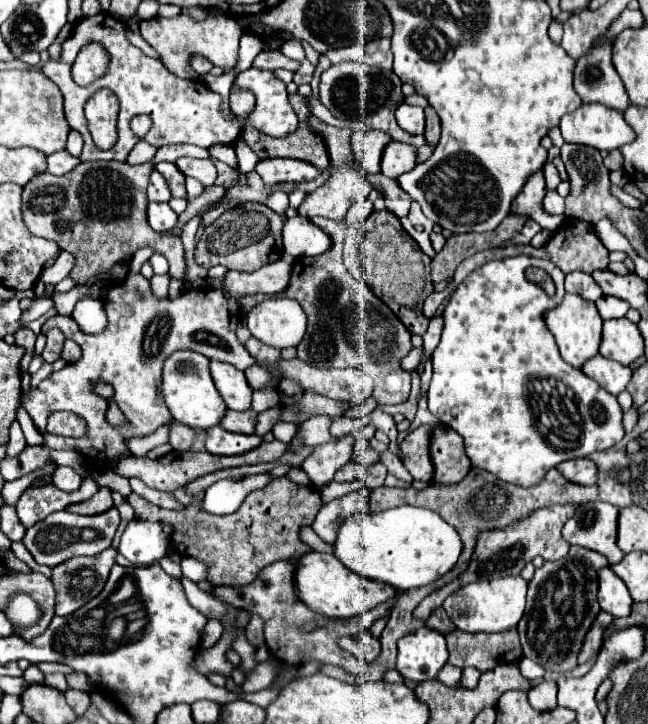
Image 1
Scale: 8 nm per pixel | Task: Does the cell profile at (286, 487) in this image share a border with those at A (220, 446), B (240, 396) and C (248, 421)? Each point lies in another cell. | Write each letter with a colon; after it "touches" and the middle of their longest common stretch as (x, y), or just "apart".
A: apart
B: apart
C: apart

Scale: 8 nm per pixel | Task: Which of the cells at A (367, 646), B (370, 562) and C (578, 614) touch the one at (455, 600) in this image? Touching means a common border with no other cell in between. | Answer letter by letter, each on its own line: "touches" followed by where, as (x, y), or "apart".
A: apart
B: apart
C: touches (525, 604)

